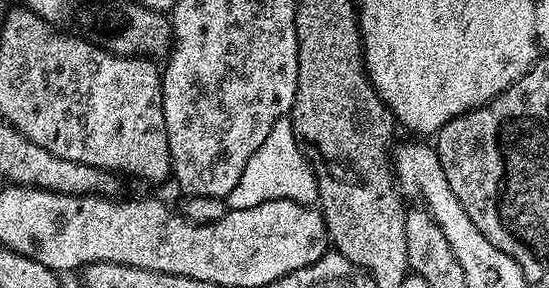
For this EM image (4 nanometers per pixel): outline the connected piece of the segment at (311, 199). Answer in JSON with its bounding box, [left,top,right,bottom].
[228,119,318,209]

